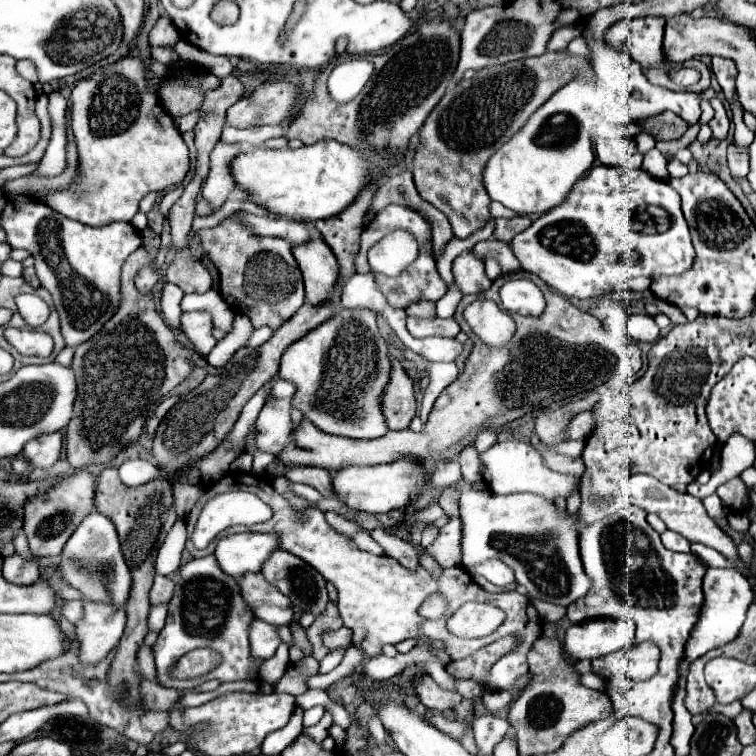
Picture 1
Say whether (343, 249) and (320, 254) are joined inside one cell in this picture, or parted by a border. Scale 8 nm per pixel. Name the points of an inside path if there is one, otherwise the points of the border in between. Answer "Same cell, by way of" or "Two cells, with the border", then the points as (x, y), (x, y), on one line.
Two cells, with the border (322, 239), (324, 239), (324, 242), (326, 242), (326, 244), (330, 246), (339, 264), (340, 275), (336, 289), (336, 296)

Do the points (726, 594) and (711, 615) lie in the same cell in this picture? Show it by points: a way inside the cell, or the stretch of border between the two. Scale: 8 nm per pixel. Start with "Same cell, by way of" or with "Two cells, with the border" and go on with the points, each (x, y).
Same cell, by way of (720, 605)

